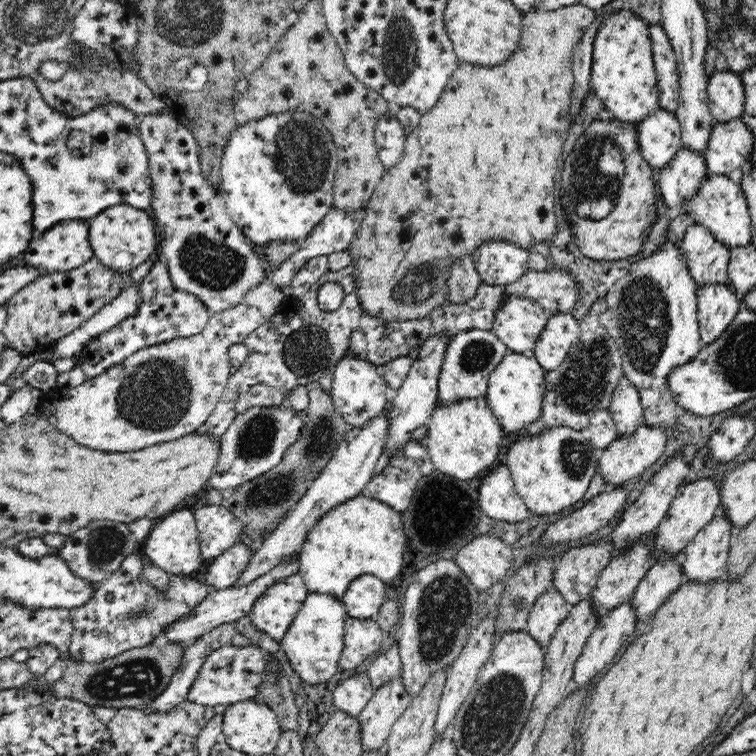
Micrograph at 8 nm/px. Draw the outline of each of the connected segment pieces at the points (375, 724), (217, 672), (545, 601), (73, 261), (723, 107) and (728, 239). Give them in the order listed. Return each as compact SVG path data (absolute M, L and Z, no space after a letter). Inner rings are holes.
M396 677L375 690L357 717L360 723L362 751L380 752L385 747L393 724L411 703L402 679Z
M249 644L247 647L235 647L230 645L210 651L205 658L204 664L200 667L196 680L190 686L186 701L199 705L213 706L223 704L230 706L248 699L258 694L262 683L274 680L274 671L268 671L268 659L260 647Z
M552 584L532 606L525 630L538 641L543 651L548 648L556 629L568 616L572 607L573 605L568 604Z
M65 220L43 232L38 240L30 241L29 248L24 252L26 265L32 266L38 271L65 272L84 266L95 258L89 240L88 220Z
M730 70L714 72L707 82L709 107L716 122L726 122L742 116L744 86L740 77Z
M712 175L704 180L700 190L681 206L681 212L689 212L698 225L707 228L715 240L731 251L750 246L751 216L747 198L741 185L730 181L727 175Z

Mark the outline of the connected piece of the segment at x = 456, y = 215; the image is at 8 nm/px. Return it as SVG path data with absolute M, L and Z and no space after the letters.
M580 4L557 8L553 11L532 9L530 12L523 13L522 40L520 40L520 46L516 52L507 61L500 63L497 67L478 66L464 62L457 66L437 103L420 117L418 126L410 134L407 134L404 152L400 160L394 166L385 168L380 182L376 185L367 206L364 207L364 218L360 220L360 228L356 230L356 235L346 250L350 256L351 265L357 271L355 277L356 297L358 297L363 312L384 323L408 322L426 318L449 300L450 268L456 264L456 261L462 260L466 256L474 256L474 252L482 244L508 242L529 253L535 250L535 245L550 244L550 240L556 234L556 216L554 216L554 202L556 202L554 178L556 178L556 170L558 170L558 166L556 166L558 154L556 152L562 152L562 144L566 140L572 120L569 106L573 101L573 52L582 40L584 31L595 21L596 17L597 12Z

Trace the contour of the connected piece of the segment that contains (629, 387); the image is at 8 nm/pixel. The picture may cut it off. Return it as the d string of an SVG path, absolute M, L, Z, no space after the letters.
M628 378L620 380L608 409L616 423L618 438L631 437L644 424L640 394Z

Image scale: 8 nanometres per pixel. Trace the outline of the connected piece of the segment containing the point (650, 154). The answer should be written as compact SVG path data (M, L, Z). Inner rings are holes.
M656 109L638 124L638 142L644 160L652 168L664 168L683 147L676 115Z

